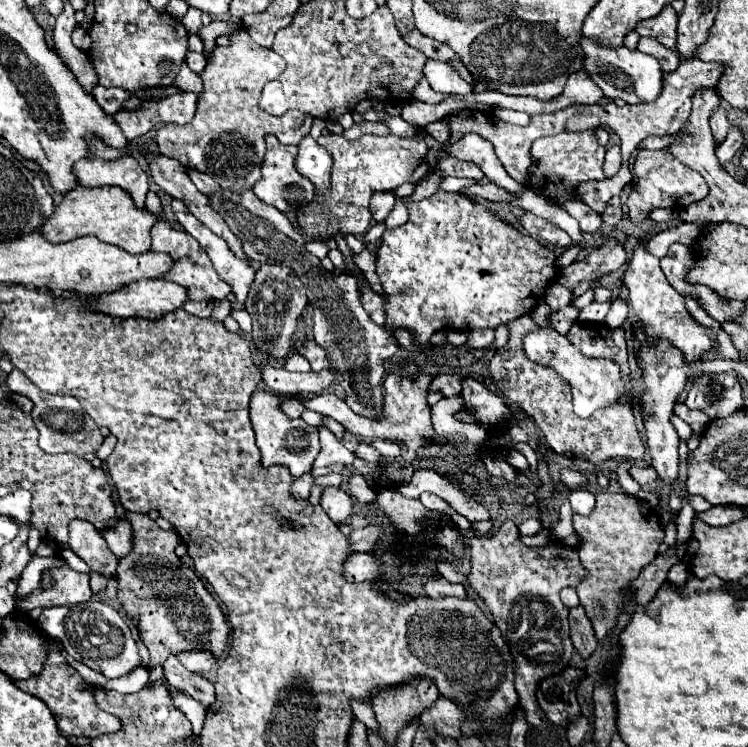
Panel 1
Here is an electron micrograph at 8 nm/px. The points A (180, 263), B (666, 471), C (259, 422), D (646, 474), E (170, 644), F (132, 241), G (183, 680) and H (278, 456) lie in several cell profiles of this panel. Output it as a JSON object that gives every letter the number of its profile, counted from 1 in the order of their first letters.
{"A":1,"B":2,"C":3,"D":4,"E":5,"F":6,"G":7,"H":3}

